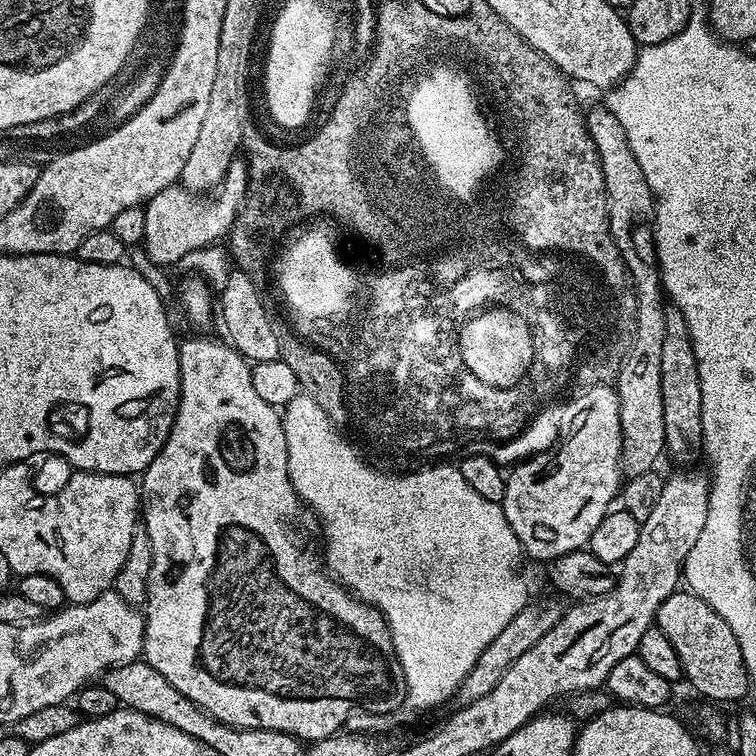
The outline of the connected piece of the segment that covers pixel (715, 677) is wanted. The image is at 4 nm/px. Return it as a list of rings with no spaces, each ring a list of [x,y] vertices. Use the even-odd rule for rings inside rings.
[[[678,590],[659,607],[655,625],[666,634],[682,662],[685,679],[707,701],[723,704],[742,699],[751,684],[738,638],[730,624],[708,603],[692,592]]]

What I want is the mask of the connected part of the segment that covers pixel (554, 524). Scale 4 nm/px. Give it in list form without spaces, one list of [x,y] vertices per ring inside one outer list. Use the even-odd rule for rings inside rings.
[[[611,384],[588,389],[587,396],[575,403],[575,413],[563,425],[562,435],[551,448],[535,453],[517,463],[506,476],[503,510],[510,530],[518,538],[521,549],[536,560],[551,562],[568,552],[579,552],[587,545],[590,534],[606,518],[614,501],[621,495],[622,426],[618,418],[618,394]]]

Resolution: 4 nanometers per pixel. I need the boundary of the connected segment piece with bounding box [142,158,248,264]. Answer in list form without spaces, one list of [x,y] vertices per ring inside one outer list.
[[[243,159],[232,161],[230,170],[224,176],[220,187],[211,194],[197,194],[183,186],[173,186],[154,194],[143,205],[146,214],[146,234],[142,251],[156,264],[176,264],[187,261],[188,255],[197,252],[199,248],[211,248],[217,242],[223,241],[232,230],[232,223],[236,220],[238,210],[244,201],[246,186],[248,185],[248,165]]]

